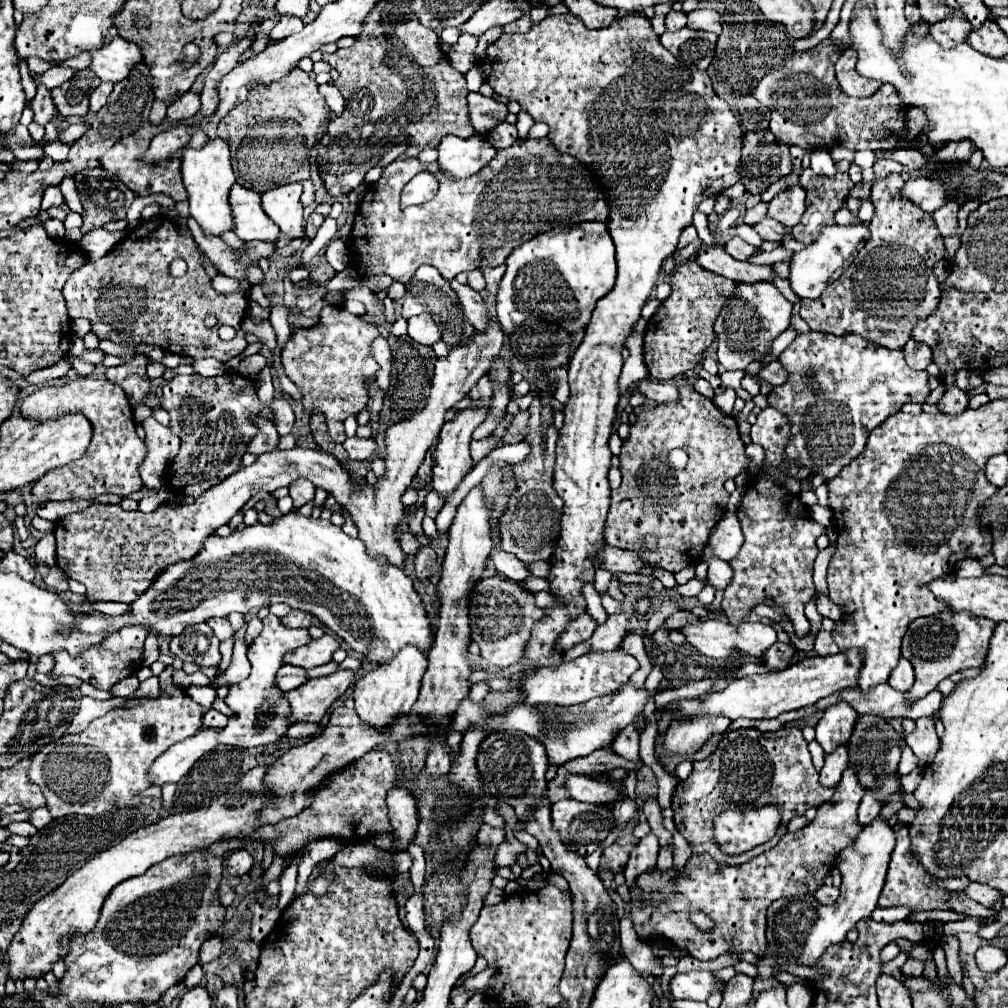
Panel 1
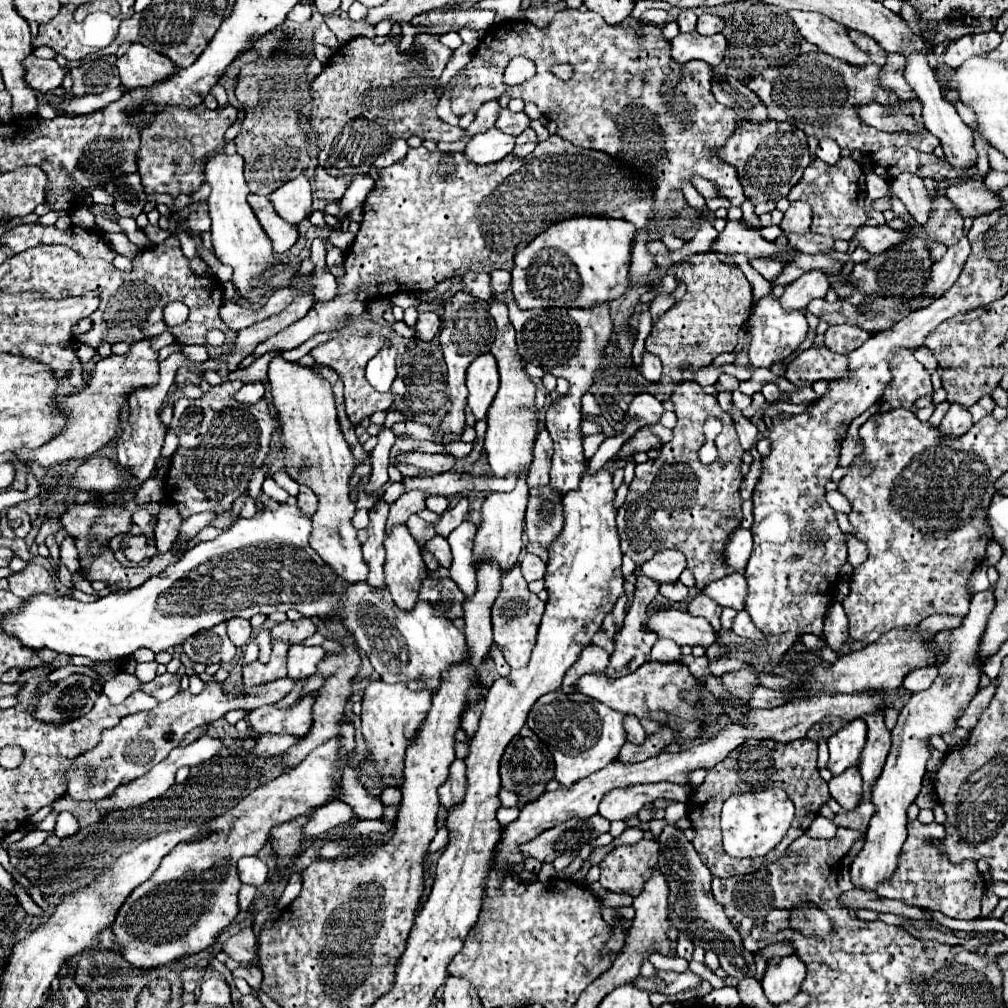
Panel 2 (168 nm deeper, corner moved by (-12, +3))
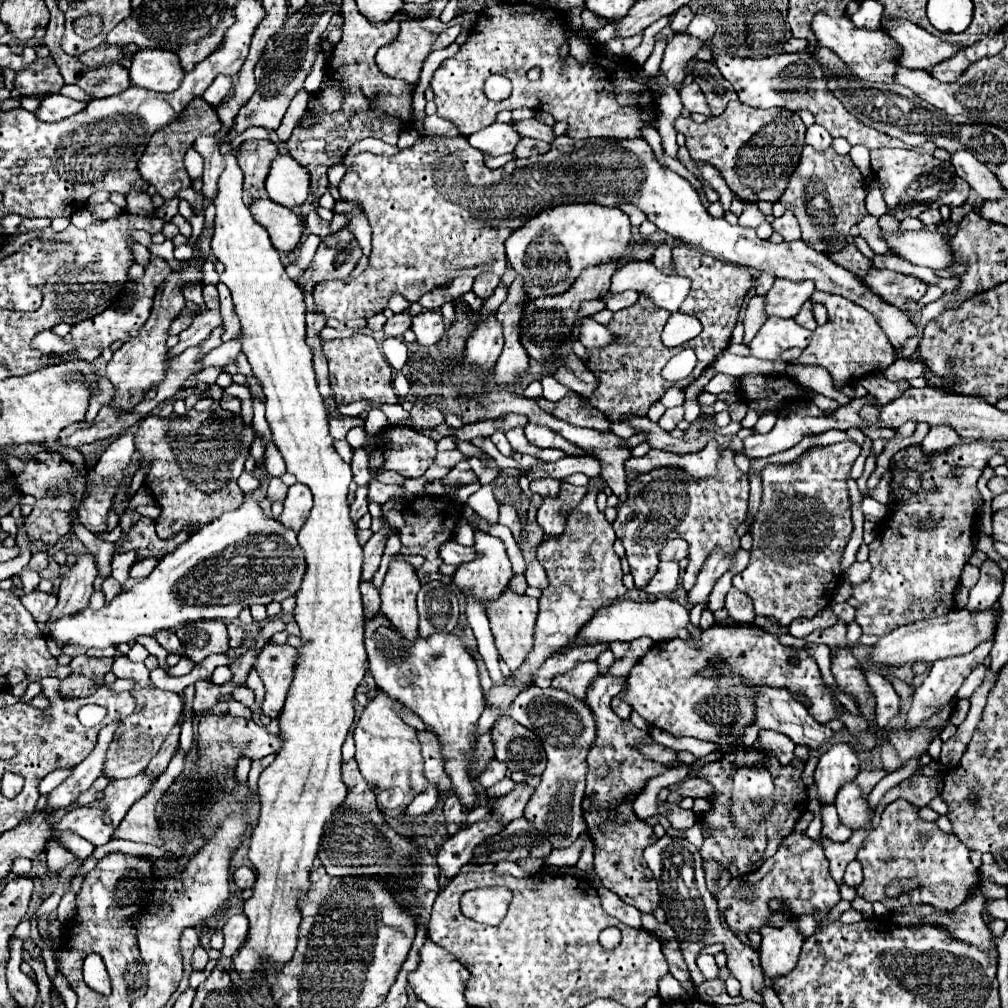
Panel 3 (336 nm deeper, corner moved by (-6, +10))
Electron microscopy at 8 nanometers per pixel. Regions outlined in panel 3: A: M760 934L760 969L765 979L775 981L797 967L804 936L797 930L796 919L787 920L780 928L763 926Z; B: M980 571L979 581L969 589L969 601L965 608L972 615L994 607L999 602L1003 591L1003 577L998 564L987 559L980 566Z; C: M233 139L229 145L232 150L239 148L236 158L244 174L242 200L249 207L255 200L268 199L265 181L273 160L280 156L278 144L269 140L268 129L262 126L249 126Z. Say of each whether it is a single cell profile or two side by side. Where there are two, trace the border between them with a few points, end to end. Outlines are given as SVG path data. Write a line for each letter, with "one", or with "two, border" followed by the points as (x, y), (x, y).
A: one
B: one
C: two, border (268, 139), (248, 139), (237, 146)

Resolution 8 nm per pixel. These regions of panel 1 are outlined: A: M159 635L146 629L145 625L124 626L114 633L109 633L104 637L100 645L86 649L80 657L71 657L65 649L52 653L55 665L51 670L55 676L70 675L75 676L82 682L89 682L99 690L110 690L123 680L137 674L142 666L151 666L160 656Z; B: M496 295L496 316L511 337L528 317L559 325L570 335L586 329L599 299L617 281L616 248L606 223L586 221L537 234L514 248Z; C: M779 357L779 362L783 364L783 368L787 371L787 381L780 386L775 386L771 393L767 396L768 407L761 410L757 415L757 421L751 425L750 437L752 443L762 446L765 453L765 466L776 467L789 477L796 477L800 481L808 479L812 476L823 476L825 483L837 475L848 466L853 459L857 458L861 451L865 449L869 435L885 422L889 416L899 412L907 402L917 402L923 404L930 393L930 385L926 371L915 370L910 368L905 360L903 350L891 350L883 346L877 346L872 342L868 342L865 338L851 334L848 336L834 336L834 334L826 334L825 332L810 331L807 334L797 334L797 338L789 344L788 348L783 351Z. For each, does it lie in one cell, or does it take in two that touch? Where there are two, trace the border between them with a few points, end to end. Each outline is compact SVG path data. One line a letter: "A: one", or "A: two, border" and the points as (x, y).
A: two, border (149, 631), (143, 644), (142, 659), (144, 665)
B: one
C: two, border (768, 407), (775, 407), (789, 425), (783, 460), (802, 467), (810, 476)

